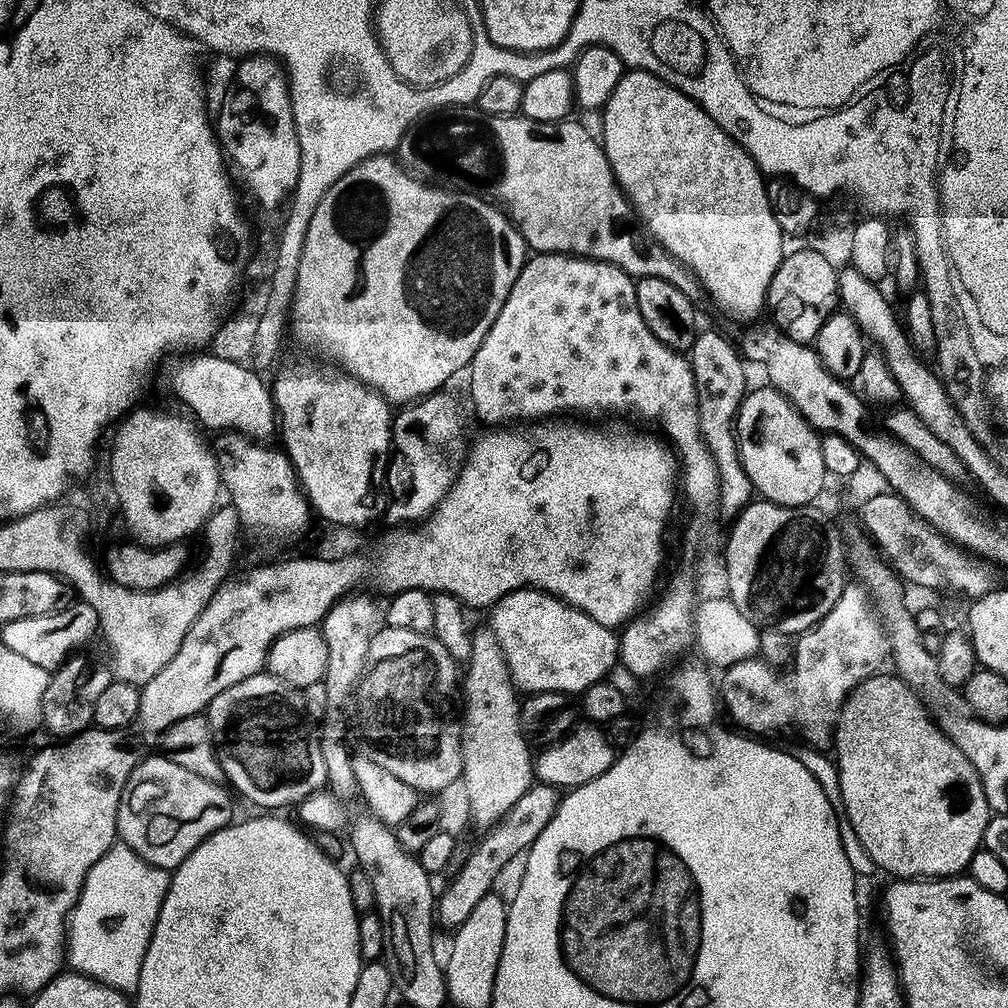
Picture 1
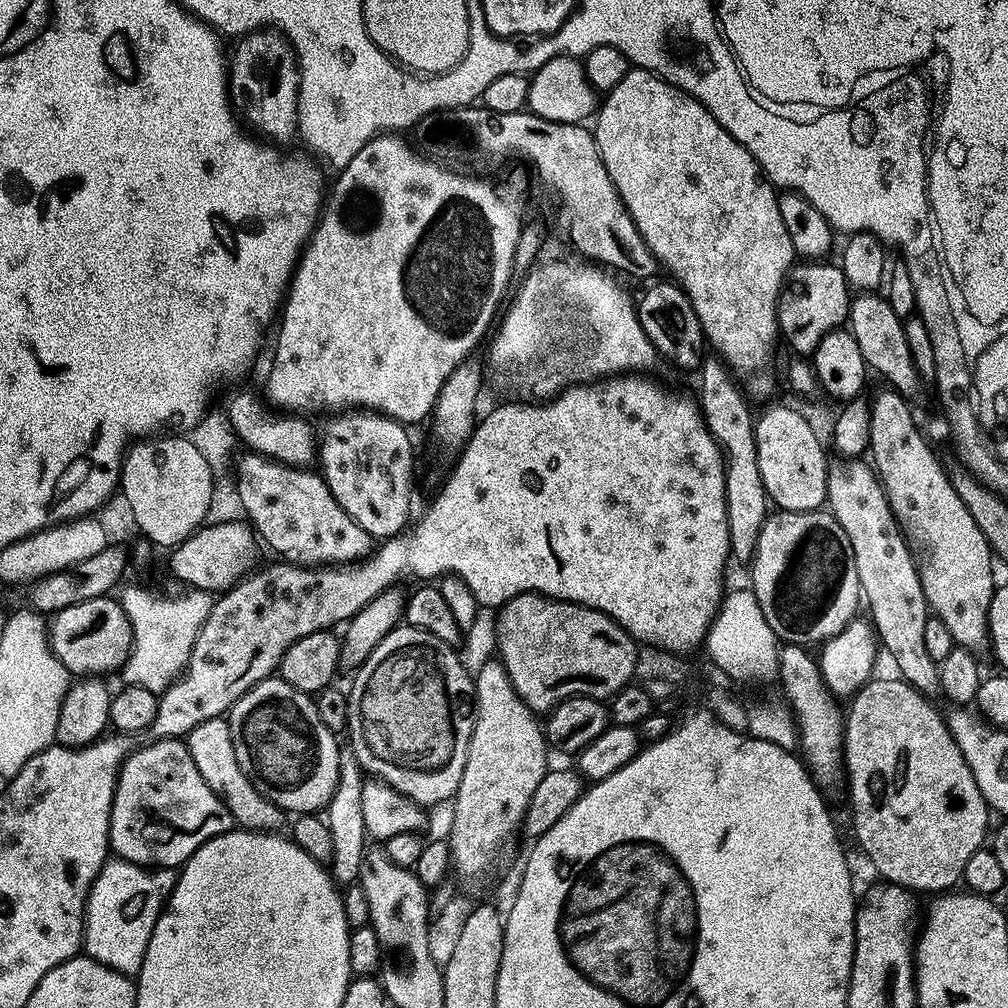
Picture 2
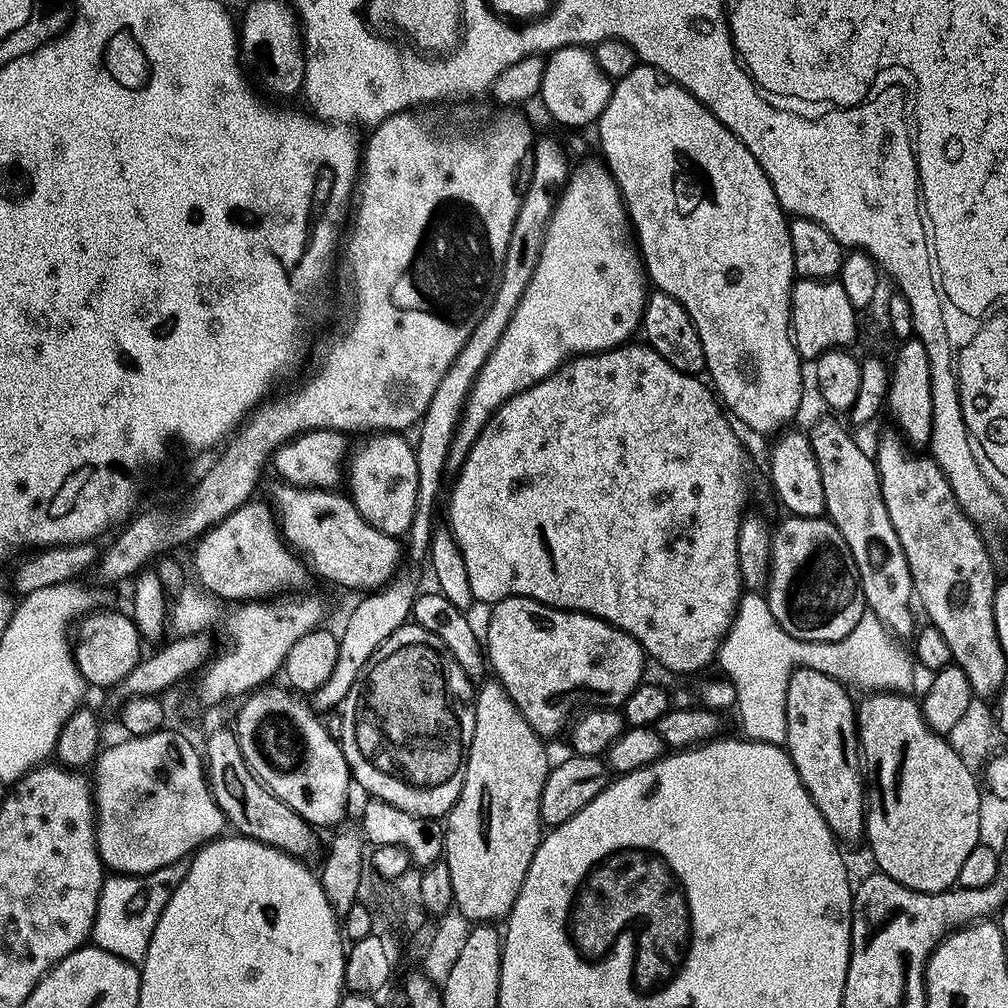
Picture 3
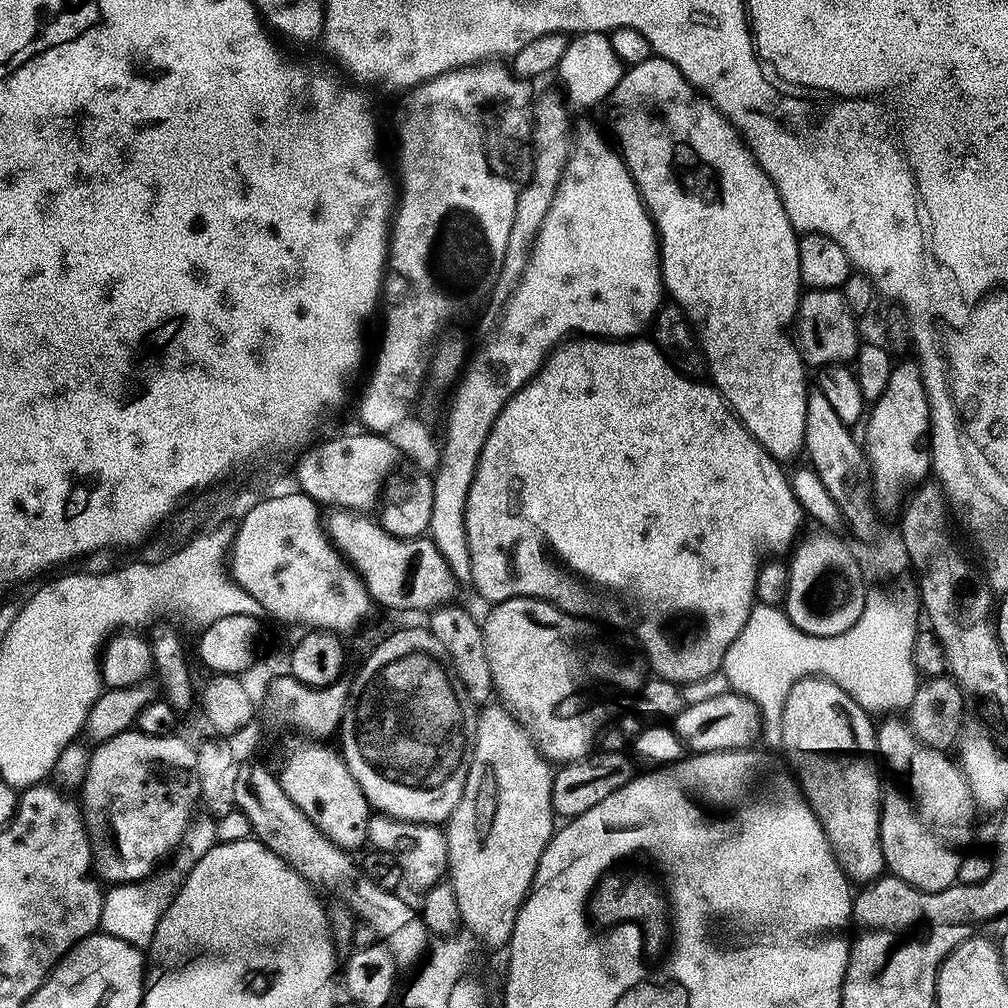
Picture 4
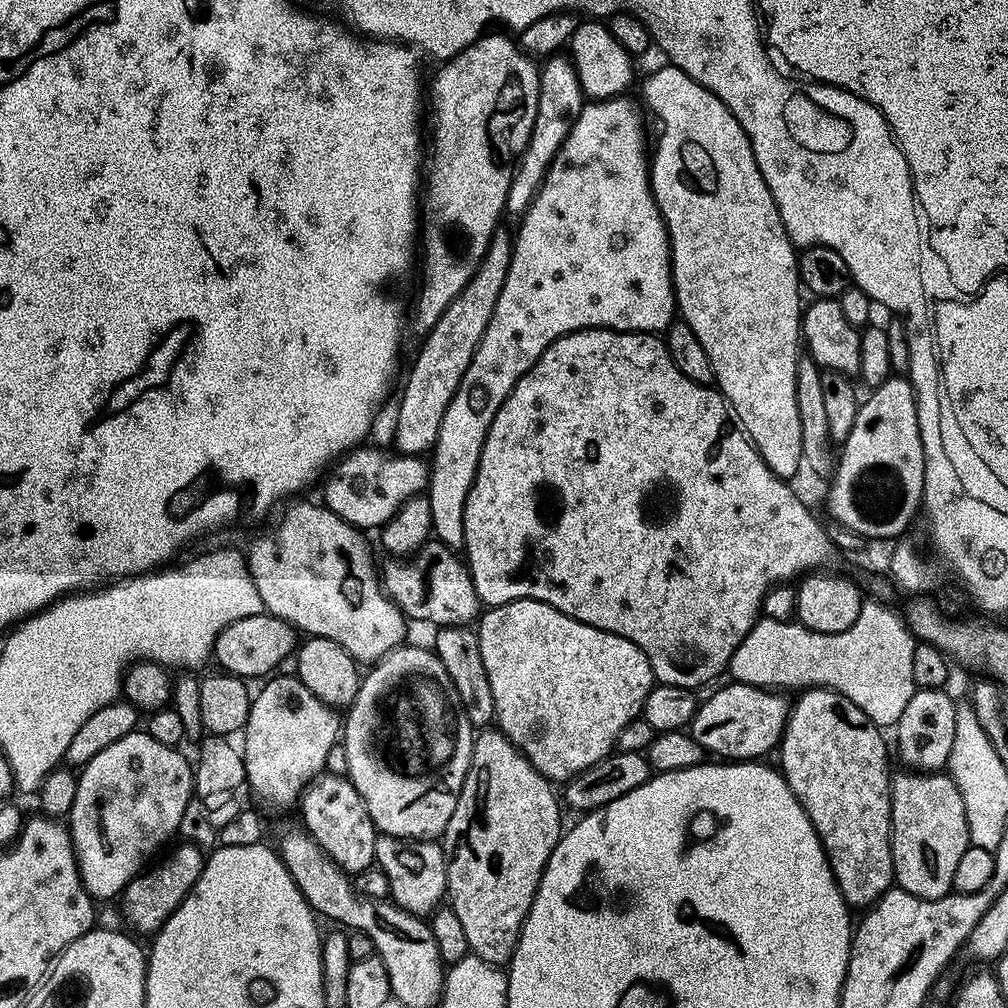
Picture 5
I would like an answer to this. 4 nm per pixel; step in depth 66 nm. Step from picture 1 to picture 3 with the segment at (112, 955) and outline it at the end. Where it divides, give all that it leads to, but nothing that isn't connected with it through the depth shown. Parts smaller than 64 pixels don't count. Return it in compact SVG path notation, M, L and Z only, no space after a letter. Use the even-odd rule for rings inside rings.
M171 864L147 872L144 876L109 875L100 891L98 910L92 927L91 939L95 947L123 960L143 961L150 946L150 938L154 934L154 926L158 926L158 918L187 873L187 867Z

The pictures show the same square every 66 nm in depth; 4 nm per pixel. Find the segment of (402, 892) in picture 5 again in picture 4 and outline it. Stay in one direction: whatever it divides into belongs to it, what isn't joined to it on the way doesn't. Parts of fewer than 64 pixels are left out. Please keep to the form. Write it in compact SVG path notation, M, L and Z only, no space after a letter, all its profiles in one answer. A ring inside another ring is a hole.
M372 814L368 817L368 844L377 853L387 854L400 868L402 880L412 888L427 890L445 879L448 871L448 834L434 824L407 824L392 816Z

